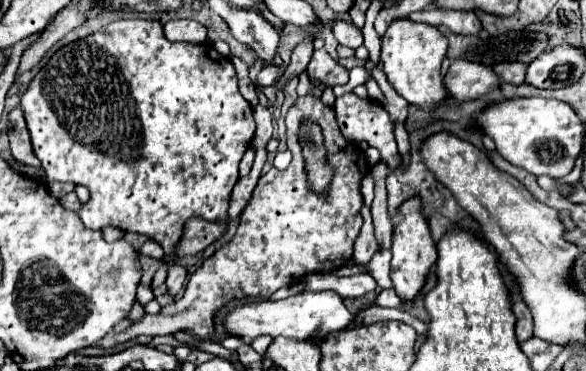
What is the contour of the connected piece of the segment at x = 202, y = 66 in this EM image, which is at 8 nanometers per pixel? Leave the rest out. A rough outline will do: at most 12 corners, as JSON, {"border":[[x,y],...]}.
{"border":[[119,19],[21,97],[79,217],[173,255],[227,223],[253,107],[209,43]]}

